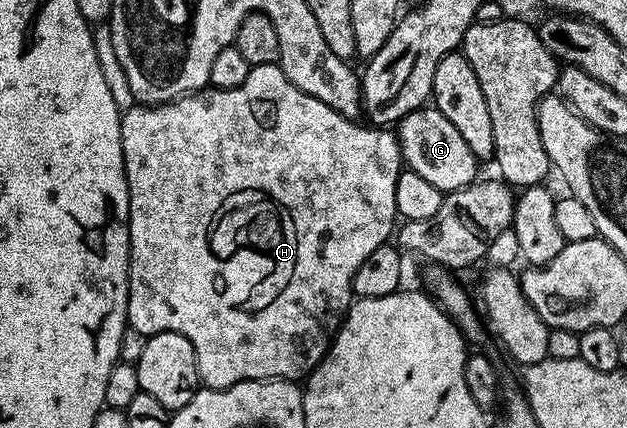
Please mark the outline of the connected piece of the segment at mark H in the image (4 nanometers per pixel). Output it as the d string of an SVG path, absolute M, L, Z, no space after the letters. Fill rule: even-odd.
M280 63L252 65L245 81L234 88L214 88L210 86L201 89L199 92L191 92L187 96L180 96L177 100L172 100L170 104L130 107L121 117L121 149L123 150L123 158L125 159L125 177L127 178L127 186L129 187L129 244L135 244L135 268L129 268L128 327L132 331L134 328L135 331L142 332L142 337L145 338L154 336L160 332L183 334L183 338L187 338L187 342L191 342L191 346L195 350L197 373L201 375L201 384L207 388L229 388L232 384L238 384L244 380L304 381L309 373L316 368L317 363L325 357L326 352L329 350L329 345L333 343L333 338L337 335L337 329L341 327L345 313L348 312L350 304L355 299L353 294L355 270L359 270L359 266L363 266L363 261L367 259L367 254L371 254L371 250L379 250L379 246L387 243L390 237L394 235L395 225L399 220L397 207L395 206L395 186L397 185L399 174L403 171L403 161L396 131L390 130L385 126L366 126L364 123L362 123L363 125L357 123L361 122L339 114L335 110L331 110L329 104L319 102L319 98L311 98L311 94L299 90L299 86L295 86L287 78L287 74L281 69ZM163 186L173 186L173 262L169 262L171 266L167 266L167 262L163 262L163 260L153 260L155 258L153 256L153 226L151 226L153 224L153 220L151 220L153 218L153 212L151 212L153 208L151 206L143 208L141 214L145 214L145 216L141 216L141 220L139 220L139 188L163 188Z

